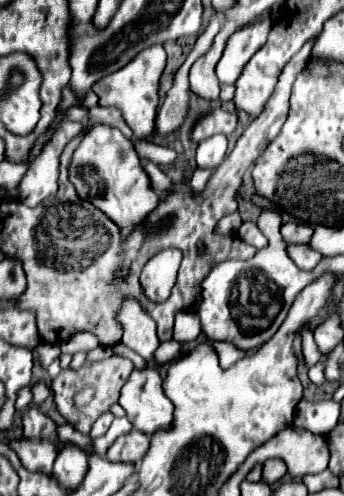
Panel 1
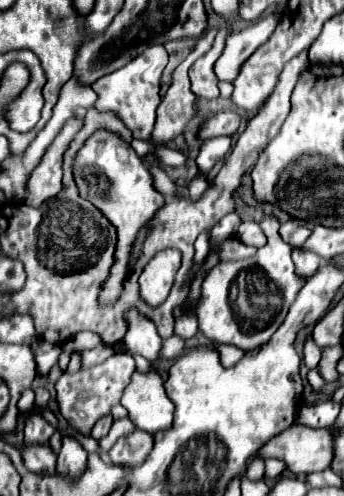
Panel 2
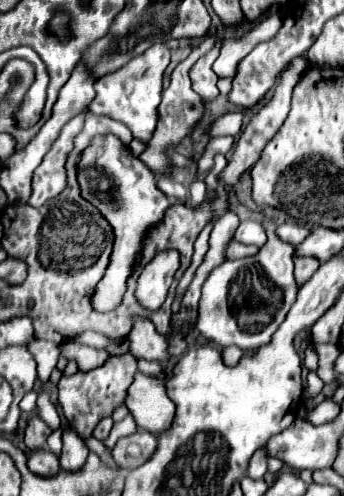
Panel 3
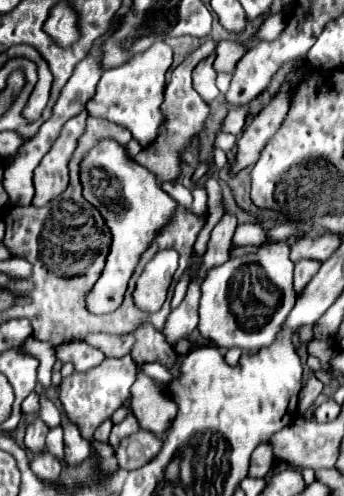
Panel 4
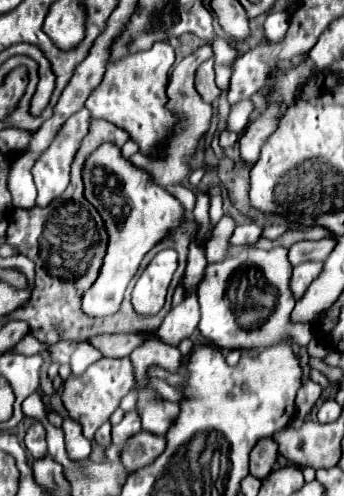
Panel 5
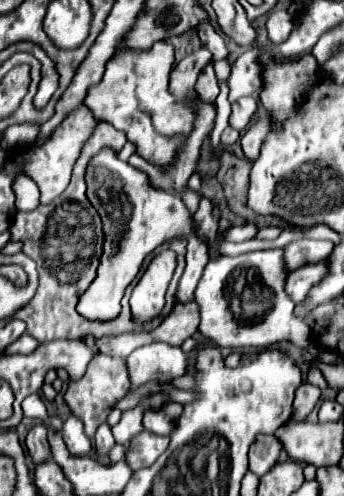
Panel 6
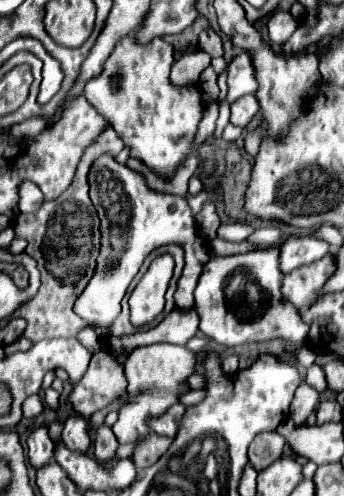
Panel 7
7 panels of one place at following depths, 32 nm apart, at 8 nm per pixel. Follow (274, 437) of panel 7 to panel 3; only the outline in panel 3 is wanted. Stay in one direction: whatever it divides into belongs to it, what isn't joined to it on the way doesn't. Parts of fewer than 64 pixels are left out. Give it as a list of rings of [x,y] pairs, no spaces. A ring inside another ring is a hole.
[[[260,448],[258,452],[254,452],[254,456],[252,456],[252,460],[250,460],[250,466],[248,466],[248,472],[246,472],[246,476],[250,476],[250,478],[264,478],[264,474],[266,474],[266,452]]]

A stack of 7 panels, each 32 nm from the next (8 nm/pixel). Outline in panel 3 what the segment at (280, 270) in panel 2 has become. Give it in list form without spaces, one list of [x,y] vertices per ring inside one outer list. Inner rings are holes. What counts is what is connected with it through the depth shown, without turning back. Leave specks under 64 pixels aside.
[[[266,220],[266,222],[262,222],[262,226],[268,234],[268,242],[258,250],[258,254],[254,254],[250,258],[242,258],[242,260],[222,262],[220,266],[216,266],[208,274],[206,282],[202,284],[202,298],[200,298],[200,306],[198,306],[196,328],[200,330],[200,334],[204,338],[212,340],[218,346],[232,346],[234,344],[242,350],[256,350],[256,348],[268,344],[272,334],[284,322],[288,308],[296,300],[296,292],[300,286],[294,280],[294,264],[292,264],[294,248],[288,244],[280,244],[282,240],[276,234],[276,222]]]

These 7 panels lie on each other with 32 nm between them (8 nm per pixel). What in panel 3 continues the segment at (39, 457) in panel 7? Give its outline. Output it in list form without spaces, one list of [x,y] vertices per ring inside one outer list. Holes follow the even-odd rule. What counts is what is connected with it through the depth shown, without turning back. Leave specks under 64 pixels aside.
[[[34,416],[28,426],[26,426],[26,436],[24,436],[24,444],[26,448],[42,448],[46,444],[46,438],[52,434],[52,428],[40,418]]]

